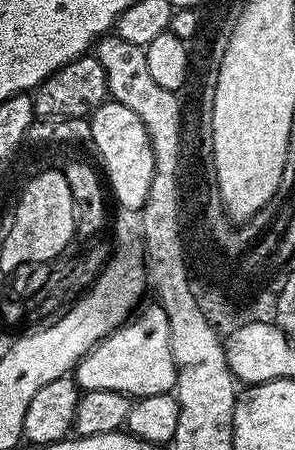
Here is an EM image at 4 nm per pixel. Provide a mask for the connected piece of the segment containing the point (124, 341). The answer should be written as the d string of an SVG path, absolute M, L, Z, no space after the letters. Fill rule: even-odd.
M161 304L147 305L116 331L107 334L77 364L75 380L82 390L119 391L134 399L176 390L177 363L172 355L167 313Z

